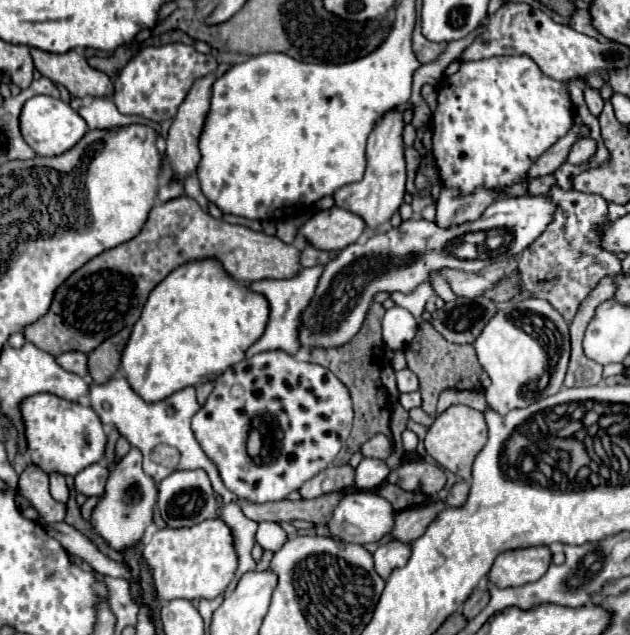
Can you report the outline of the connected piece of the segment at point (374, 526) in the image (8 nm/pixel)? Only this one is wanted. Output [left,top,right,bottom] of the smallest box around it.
[326,492,394,544]

